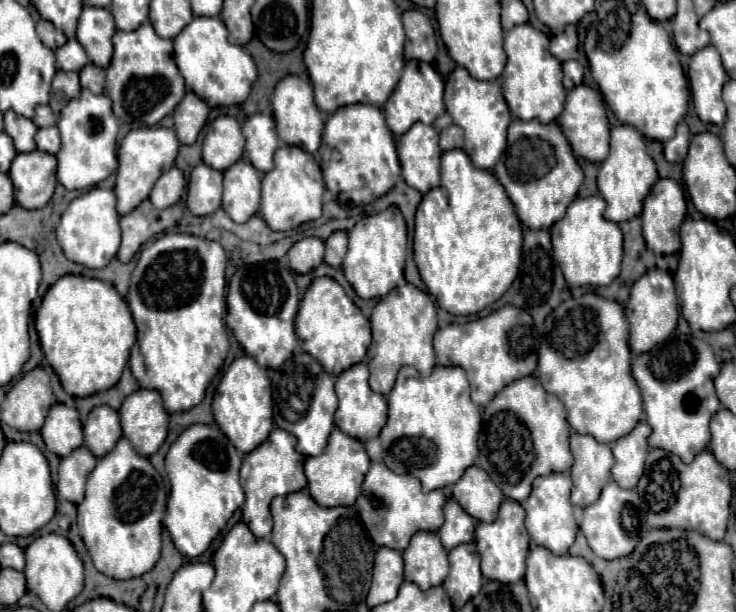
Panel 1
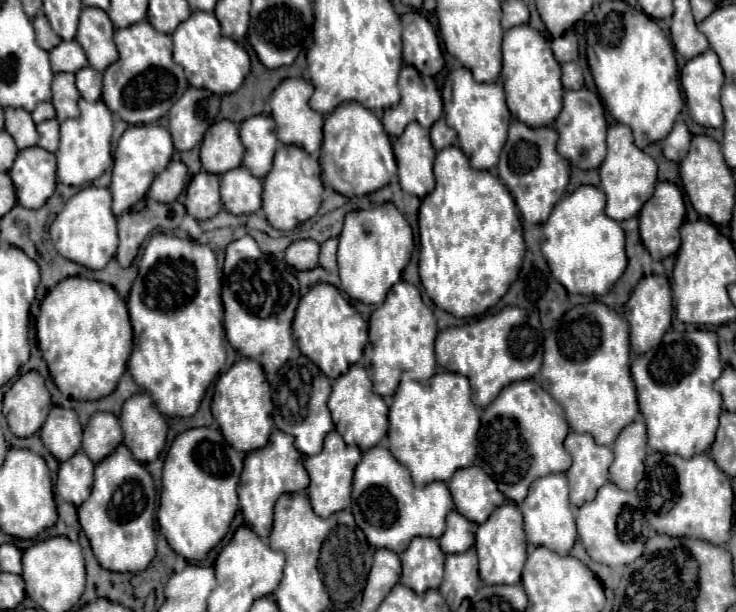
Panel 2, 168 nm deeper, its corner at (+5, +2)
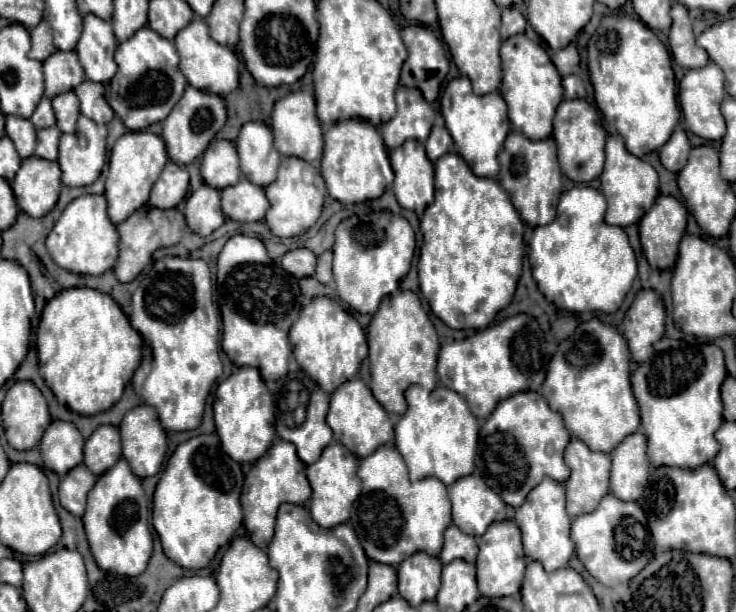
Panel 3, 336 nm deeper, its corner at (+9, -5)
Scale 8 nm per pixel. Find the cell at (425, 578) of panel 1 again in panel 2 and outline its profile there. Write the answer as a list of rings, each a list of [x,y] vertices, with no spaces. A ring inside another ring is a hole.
[[[414,538],[400,554],[400,560],[400,582],[412,588],[416,594],[424,594],[428,588],[440,586],[444,572],[444,552],[440,550],[436,538]]]

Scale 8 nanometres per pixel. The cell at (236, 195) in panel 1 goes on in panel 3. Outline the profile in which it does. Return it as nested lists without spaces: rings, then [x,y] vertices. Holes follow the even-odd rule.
[[[242,179],[238,185],[226,187],[222,191],[222,211],[234,221],[262,221],[268,211],[268,199],[262,187]]]

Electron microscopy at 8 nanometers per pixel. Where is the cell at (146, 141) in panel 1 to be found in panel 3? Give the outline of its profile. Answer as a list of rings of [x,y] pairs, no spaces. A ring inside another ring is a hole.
[[[128,131],[124,133],[112,147],[110,153],[112,167],[106,177],[106,201],[108,201],[108,217],[114,225],[122,223],[128,215],[132,215],[136,209],[148,203],[150,189],[154,181],[160,177],[160,171],[168,163],[164,141],[148,131]],[[112,203],[112,209],[110,209]]]

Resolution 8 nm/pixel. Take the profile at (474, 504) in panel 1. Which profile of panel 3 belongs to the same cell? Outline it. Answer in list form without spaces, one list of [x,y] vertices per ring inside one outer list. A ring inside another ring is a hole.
[[[478,473],[452,483],[448,495],[452,501],[452,521],[468,535],[484,535],[490,523],[508,519],[508,505]]]

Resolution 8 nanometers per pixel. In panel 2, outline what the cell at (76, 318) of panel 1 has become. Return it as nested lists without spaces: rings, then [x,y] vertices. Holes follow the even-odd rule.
[[[82,276],[60,280],[46,294],[36,318],[36,336],[58,390],[78,400],[98,400],[114,392],[132,350],[132,326],[126,302],[110,284]]]

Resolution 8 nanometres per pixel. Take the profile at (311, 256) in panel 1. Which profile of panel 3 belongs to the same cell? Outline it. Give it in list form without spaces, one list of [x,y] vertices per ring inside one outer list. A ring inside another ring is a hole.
[[[294,249],[282,257],[282,267],[294,277],[312,277],[316,269],[316,255],[310,249]]]

